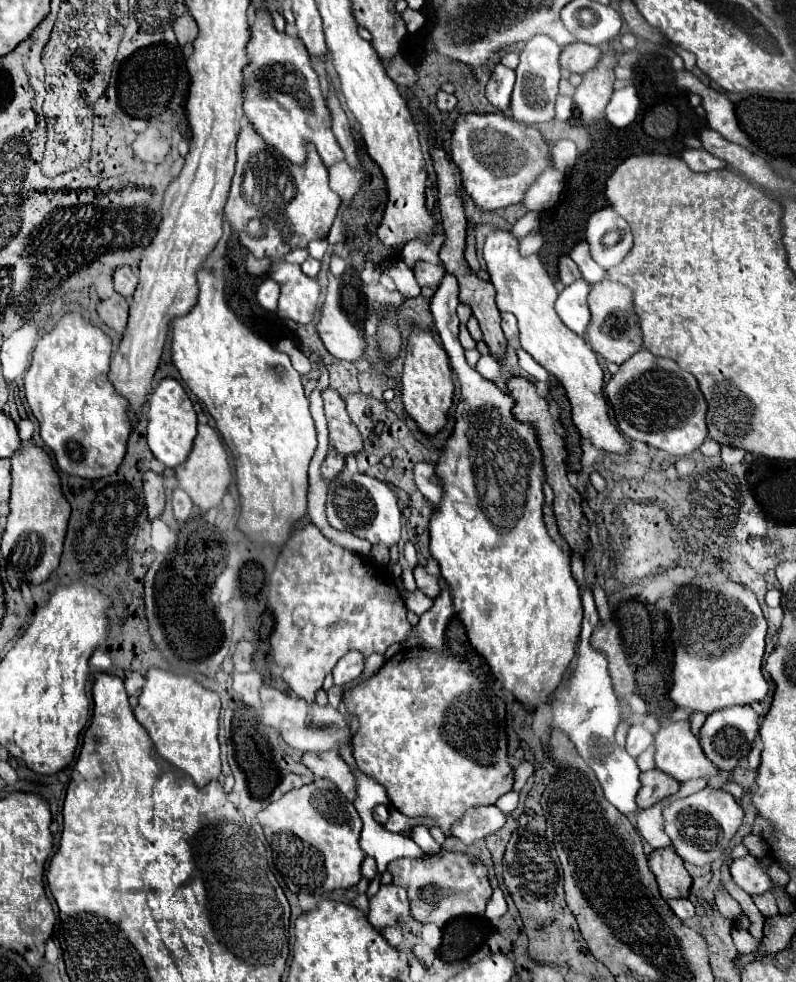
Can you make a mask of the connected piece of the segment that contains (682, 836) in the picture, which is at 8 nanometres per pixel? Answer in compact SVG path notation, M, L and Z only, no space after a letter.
M704 787L698 793L692 793L684 799L674 799L662 809L664 821L666 821L666 835L672 839L672 849L686 861L696 867L704 867L708 863L718 861L732 837L736 835L738 827L742 825L742 807L736 803L736 799L726 793L724 789L712 789Z

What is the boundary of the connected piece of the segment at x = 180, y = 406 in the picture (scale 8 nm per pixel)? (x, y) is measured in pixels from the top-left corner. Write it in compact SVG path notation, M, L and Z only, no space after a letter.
M162 379L156 391L150 395L150 407L148 407L148 447L154 453L154 457L164 463L166 467L178 467L184 463L192 449L192 441L196 437L196 411L192 407L192 401L188 399L186 391L176 379Z

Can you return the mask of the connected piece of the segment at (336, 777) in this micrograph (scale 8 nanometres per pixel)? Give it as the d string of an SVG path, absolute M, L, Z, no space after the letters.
M336 749L330 751L306 751L302 755L302 763L318 777L330 779L338 785L338 789L346 795L348 801L356 799L356 777L352 773L352 769L342 761L342 757L338 755Z

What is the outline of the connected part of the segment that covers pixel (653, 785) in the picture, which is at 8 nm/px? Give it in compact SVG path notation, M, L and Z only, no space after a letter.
M652 769L648 773L642 773L640 783L642 783L642 787L636 795L636 803L640 809L652 807L662 799L672 797L680 789L680 781L676 781L668 773L662 773L660 769Z

